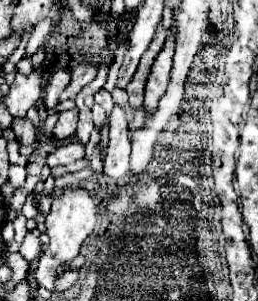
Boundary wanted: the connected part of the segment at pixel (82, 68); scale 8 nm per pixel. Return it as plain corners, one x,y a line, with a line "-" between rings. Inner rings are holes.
81,63
79,67
75,67
71,71
71,83
67,85
67,91
63,91
63,95
59,97
59,103
61,101
67,101
67,99
75,99
77,93
95,79
97,75
97,67
93,63

